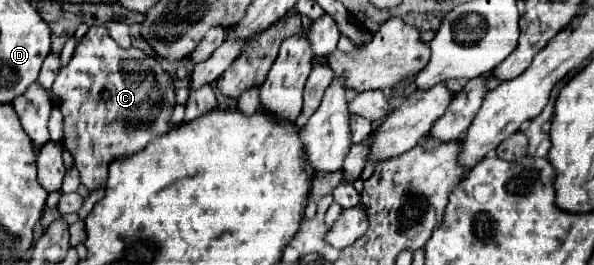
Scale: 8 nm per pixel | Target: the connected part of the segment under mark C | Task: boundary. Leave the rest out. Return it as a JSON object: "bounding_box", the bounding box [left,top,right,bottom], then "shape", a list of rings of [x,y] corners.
{"bounding_box":[51,25,175,191],"shape":[[[105,25],[91,27],[87,33],[91,33],[91,39],[83,37],[83,41],[77,45],[69,65],[57,73],[51,93],[59,99],[59,109],[65,117],[63,143],[75,159],[75,167],[81,173],[81,185],[85,185],[89,191],[97,191],[105,189],[107,185],[109,163],[119,157],[135,155],[149,141],[169,131],[169,119],[175,107],[175,87],[171,75],[159,71],[157,59],[145,55],[135,47],[117,47],[117,43],[109,37]]]}

